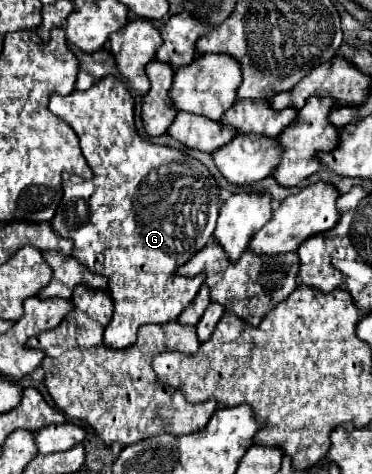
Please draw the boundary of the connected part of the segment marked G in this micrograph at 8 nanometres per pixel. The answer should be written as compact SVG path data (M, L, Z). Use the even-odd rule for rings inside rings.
M105 76L103 80L95 82L89 90L85 92L71 92L67 96L61 96L61 94L53 94L51 96L51 102L49 102L49 110L63 118L73 130L75 134L79 136L79 144L81 144L81 152L85 156L85 160L91 160L91 166L93 166L93 178L91 180L85 180L85 178L79 178L79 176L65 176L63 178L63 200L59 204L59 210L53 218L53 230L63 236L63 238L71 238L75 248L73 248L73 256L85 264L93 274L103 274L109 278L109 292L113 296L113 302L115 302L115 314L109 322L109 326L105 328L105 346L107 348L127 348L131 344L135 344L135 334L139 330L139 326L143 324L165 324L165 322L173 322L179 318L179 314L191 304L191 300L195 298L197 290L201 288L201 284L204 283L205 275L199 274L195 278L183 278L183 276L173 276L177 272L179 266L183 266L193 254L197 254L211 238L213 238L213 230L215 230L215 224L217 224L217 216L219 216L219 206L221 206L221 200L219 200L219 194L217 194L217 184L219 184L219 170L213 162L213 156L211 154L203 154L203 152L193 152L193 156L187 152L181 152L181 150L175 150L175 148L169 148L169 146L161 146L161 144L153 144L153 142L147 142L145 138L139 136L137 128L135 128L135 100L133 96L129 94L129 90L125 88L125 84L117 78L117 76ZM185 168L191 168L193 176L203 176L203 194L193 194L189 192L187 188L187 182L185 178L181 178L181 174L185 174Z

